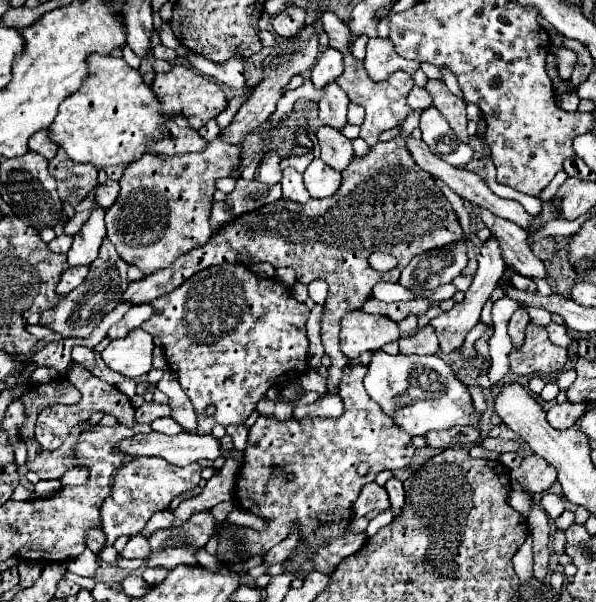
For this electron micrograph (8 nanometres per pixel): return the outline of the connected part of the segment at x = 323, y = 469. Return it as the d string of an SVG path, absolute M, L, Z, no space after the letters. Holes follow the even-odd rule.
M350 360L344 368L344 376L340 380L338 386L338 394L344 402L344 414L340 418L306 418L306 420L296 420L290 418L286 422L280 422L276 418L266 418L260 416L256 420L256 424L250 428L248 434L248 444L244 450L246 456L246 464L240 468L238 472L238 480L236 480L236 488L234 488L234 500L236 504L246 510L246 504L250 506L248 512L256 514L256 516L264 516L268 518L268 528L262 532L254 532L250 528L236 528L236 534L242 532L242 536L238 538L240 544L246 544L246 548L242 548L246 554L254 556L254 554L264 554L268 552L274 544L278 544L280 540L284 540L290 532L292 522L298 522L302 532L304 532L304 540L296 546L294 554L290 556L292 564L286 566L286 572L296 572L298 566L306 560L306 558L314 558L316 562L316 570L320 572L334 572L334 568L348 556L352 556L354 552L358 552L364 546L364 538L366 534L348 534L344 538L340 538L340 534L348 528L348 522L352 518L352 504L360 494L360 488L366 486L368 482L374 482L376 474L382 470L396 470L396 468L404 468L406 464L410 464L412 456L414 456L414 446L412 446L412 436L408 436L406 432L402 432L394 420L390 420L380 408L378 404L366 394L364 386L362 386L362 378L366 374L366 366ZM358 464L370 464L370 470L366 476L358 476L356 468ZM272 466L280 466L286 472L294 472L294 480L284 480L282 476L272 476L270 468ZM326 538L332 538L330 544L324 544Z

